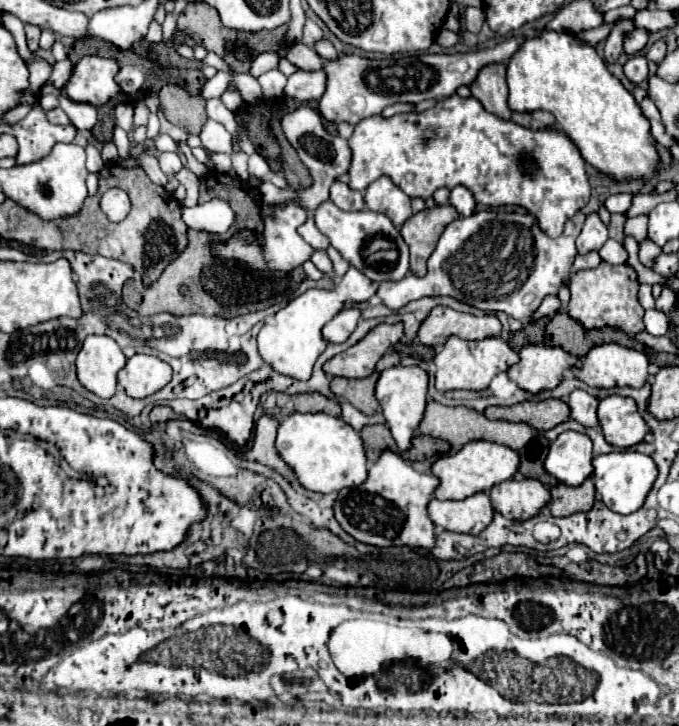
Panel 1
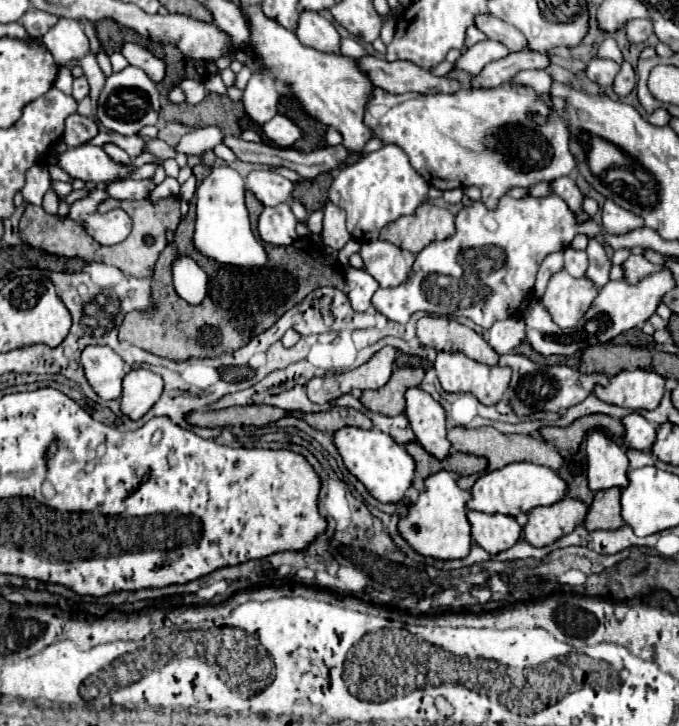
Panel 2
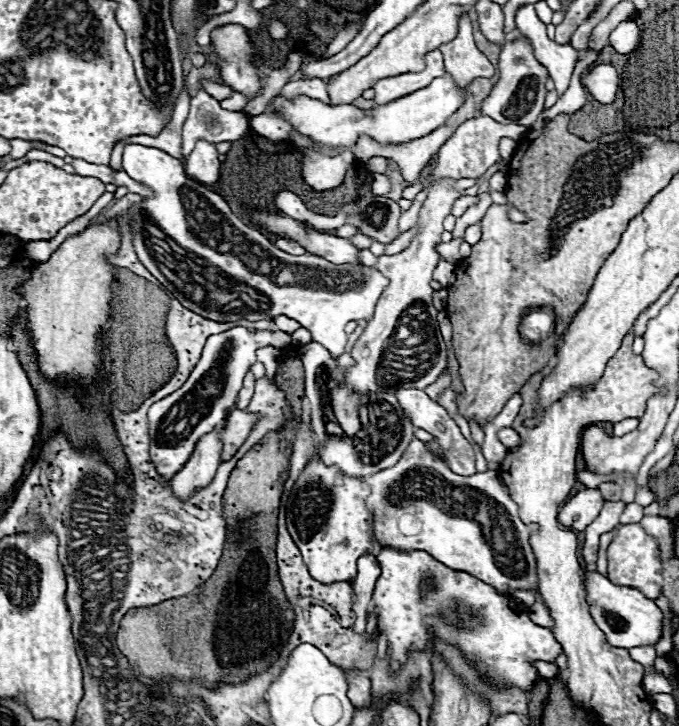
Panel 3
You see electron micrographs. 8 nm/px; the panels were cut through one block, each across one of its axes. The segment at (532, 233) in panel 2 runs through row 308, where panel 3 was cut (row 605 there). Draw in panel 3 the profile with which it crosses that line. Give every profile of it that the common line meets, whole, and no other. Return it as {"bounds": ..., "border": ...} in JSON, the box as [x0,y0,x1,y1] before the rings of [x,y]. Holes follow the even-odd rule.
{"bounds":[372,548,562,692],"border":[[[382,548],[378,562],[382,574],[374,588],[372,598],[376,608],[372,614],[378,620],[378,632],[386,636],[392,672],[398,672],[406,662],[408,650],[422,650],[426,644],[434,644],[436,638],[442,638],[460,646],[478,664],[482,678],[492,678],[496,684],[514,684],[528,692],[538,678],[538,670],[530,662],[554,662],[562,652],[552,630],[534,624],[528,612],[508,594],[496,592],[490,584],[466,572],[454,572],[442,566],[422,550],[402,552]]]}

